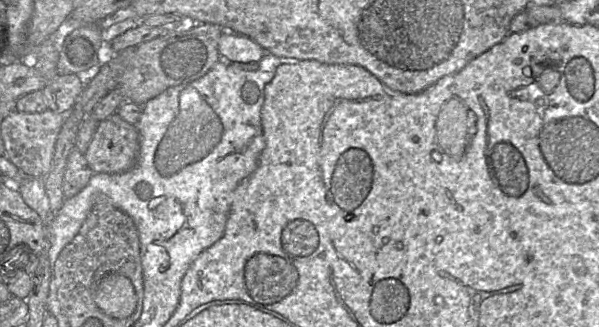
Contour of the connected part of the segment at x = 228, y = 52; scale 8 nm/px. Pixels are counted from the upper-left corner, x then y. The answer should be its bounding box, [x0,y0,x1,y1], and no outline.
[218,31,265,63]

